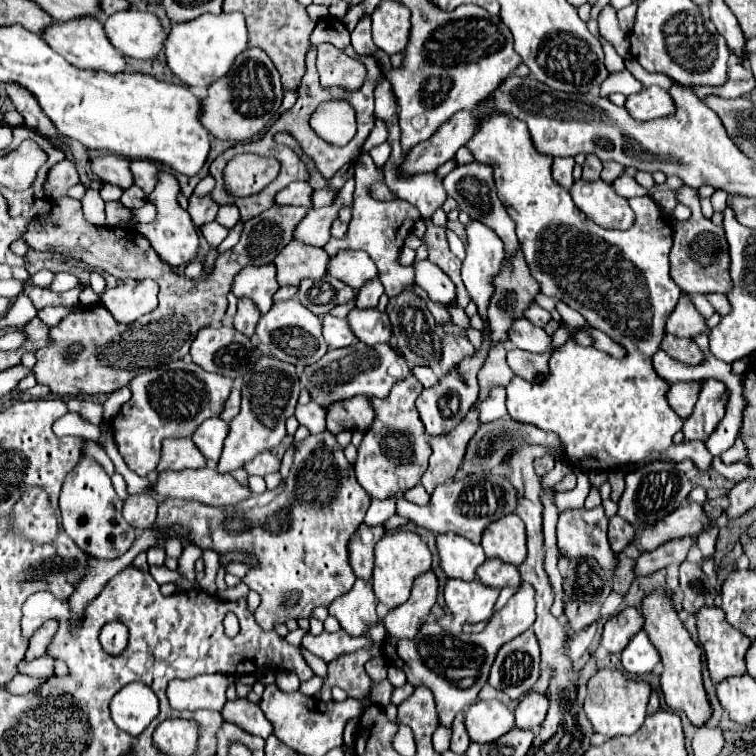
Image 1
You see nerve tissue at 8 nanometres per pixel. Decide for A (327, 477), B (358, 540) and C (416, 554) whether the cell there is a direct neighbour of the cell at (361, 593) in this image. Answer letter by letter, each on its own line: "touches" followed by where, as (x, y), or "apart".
A: touches (343, 593)
B: touches (363, 579)
C: touches (373, 591)

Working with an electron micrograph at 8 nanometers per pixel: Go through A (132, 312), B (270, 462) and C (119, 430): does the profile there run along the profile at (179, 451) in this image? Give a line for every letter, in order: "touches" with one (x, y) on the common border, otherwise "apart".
A: apart
B: apart
C: touches (161, 447)

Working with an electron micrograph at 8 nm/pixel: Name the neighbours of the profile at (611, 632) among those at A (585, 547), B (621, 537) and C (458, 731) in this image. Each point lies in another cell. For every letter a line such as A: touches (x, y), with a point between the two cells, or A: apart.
A: apart
B: apart
C: apart

